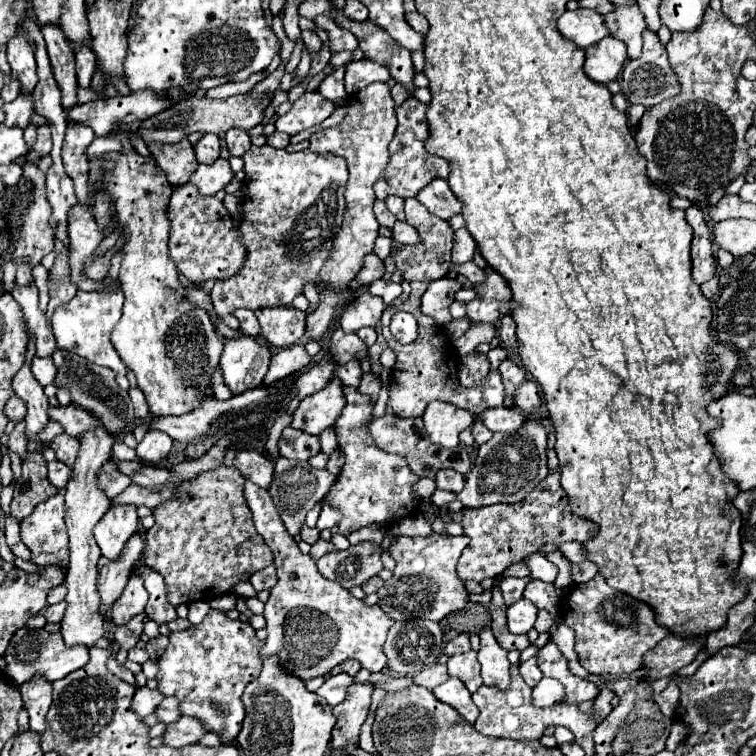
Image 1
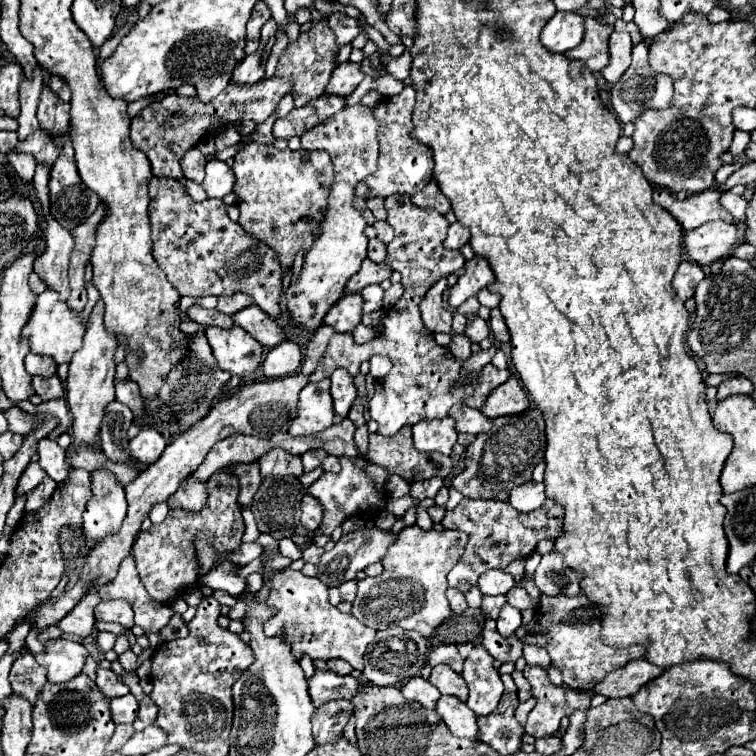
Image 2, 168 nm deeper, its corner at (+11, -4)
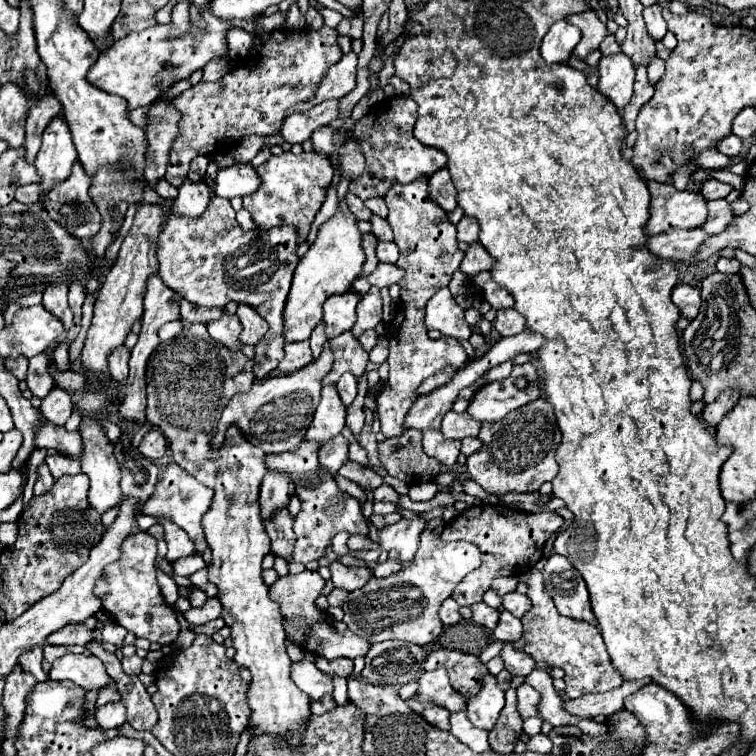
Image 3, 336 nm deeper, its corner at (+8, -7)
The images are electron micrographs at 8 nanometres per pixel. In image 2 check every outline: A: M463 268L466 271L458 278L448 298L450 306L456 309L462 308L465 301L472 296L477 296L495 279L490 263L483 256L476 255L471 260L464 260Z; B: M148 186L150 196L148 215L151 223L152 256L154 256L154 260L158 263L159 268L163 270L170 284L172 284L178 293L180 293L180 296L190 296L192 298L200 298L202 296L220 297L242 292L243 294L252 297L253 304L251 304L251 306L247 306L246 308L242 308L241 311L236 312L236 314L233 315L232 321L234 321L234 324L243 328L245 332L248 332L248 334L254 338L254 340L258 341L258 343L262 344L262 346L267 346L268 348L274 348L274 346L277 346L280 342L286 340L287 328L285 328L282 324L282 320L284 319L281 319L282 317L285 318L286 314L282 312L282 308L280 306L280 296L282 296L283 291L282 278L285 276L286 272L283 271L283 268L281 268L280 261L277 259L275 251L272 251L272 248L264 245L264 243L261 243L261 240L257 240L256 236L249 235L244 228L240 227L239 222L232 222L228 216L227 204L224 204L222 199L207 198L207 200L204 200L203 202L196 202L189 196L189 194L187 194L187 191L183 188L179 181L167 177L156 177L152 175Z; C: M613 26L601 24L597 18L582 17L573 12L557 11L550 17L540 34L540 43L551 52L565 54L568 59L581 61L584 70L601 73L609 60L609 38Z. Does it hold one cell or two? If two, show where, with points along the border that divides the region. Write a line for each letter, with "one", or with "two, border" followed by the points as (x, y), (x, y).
A: one
B: two, border (253, 302), (270, 317), (281, 322)
C: two, border (584, 17), (583, 37), (573, 48), (565, 53)

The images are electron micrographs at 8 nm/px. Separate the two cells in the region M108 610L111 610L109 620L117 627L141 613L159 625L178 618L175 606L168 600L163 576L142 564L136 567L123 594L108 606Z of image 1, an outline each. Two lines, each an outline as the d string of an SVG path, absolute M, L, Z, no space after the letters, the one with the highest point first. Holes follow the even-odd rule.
M142 564L136 567L134 573L143 576L144 585L148 593L148 601L144 608L144 614L159 625L178 618L175 606L172 606L168 600L163 576L160 576L157 572Z
M133 572L123 594L113 605L108 606L108 610L111 610L111 616L108 618L117 627L127 624L134 616L144 613L147 601L148 593L144 585L144 578Z

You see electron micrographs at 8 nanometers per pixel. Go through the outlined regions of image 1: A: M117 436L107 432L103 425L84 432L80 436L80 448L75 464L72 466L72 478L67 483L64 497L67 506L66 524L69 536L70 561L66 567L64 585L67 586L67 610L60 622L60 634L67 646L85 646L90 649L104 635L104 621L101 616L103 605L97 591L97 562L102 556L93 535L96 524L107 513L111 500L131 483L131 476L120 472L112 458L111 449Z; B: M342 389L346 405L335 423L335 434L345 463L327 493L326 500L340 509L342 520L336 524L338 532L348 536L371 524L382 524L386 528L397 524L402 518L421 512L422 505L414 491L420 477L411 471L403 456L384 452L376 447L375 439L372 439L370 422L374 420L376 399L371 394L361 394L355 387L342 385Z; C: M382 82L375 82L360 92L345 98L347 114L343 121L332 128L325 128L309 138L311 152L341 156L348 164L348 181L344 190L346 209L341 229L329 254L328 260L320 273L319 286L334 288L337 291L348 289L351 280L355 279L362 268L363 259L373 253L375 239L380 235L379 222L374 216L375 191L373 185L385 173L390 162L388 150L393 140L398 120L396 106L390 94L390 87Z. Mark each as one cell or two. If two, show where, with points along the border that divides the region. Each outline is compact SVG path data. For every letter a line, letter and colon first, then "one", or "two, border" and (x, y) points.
A: two, border (109, 460), (98, 469), (98, 485), (111, 499)
B: one
C: one

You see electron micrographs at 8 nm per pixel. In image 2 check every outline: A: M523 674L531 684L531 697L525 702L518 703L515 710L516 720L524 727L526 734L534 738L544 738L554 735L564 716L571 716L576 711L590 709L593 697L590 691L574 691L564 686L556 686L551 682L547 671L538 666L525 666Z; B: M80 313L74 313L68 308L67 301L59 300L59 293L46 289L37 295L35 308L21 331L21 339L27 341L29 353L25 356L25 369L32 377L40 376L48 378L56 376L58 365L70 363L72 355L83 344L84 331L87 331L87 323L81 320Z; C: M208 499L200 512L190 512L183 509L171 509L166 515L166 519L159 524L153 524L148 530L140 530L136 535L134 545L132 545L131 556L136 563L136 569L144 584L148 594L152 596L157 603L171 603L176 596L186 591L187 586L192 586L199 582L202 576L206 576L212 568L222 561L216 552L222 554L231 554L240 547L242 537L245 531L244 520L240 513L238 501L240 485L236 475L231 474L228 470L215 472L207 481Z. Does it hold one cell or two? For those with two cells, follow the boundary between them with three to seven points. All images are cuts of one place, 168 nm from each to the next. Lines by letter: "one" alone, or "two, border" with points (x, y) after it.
A: two, border (531, 697), (535, 700), (535, 704), (527, 715), (525, 727)
B: two, border (29, 353), (35, 352), (48, 355), (58, 364)
C: one

